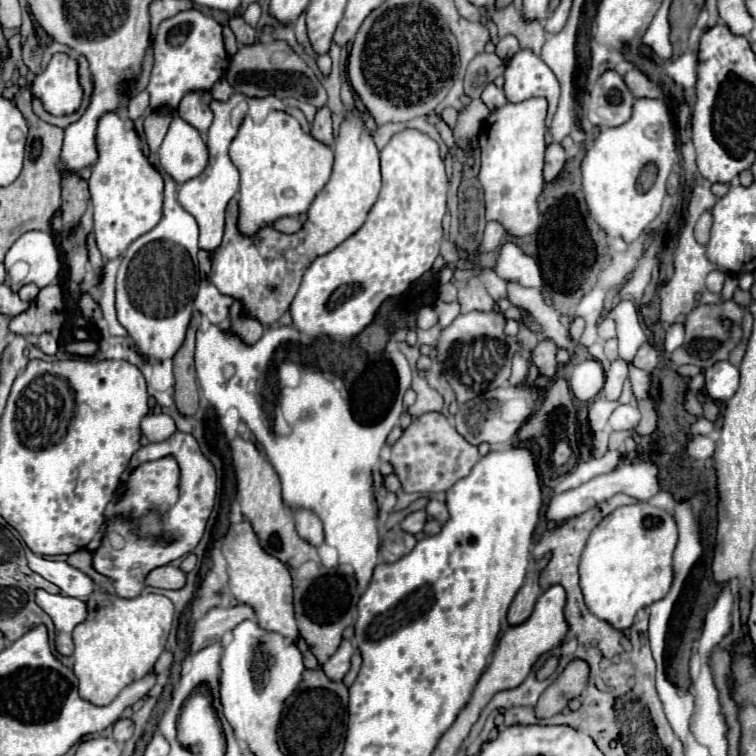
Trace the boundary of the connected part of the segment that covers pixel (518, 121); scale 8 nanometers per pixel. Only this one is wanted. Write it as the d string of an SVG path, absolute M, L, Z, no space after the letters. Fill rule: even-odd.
M530 98L520 104L506 104L500 110L494 112L494 122L490 118L490 124L484 124L480 132L480 184L484 188L484 200L486 200L486 220L496 220L504 226L504 230L510 236L524 238L537 232L540 227L540 213L536 200L542 192L544 184L544 150L546 150L546 98Z

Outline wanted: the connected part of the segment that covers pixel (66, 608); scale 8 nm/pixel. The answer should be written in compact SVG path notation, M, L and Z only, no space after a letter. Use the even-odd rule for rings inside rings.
M36 590L36 604L52 618L56 626L56 650L62 656L70 656L74 650L72 630L76 624L86 620L86 602L80 598L64 594L48 594L46 590Z

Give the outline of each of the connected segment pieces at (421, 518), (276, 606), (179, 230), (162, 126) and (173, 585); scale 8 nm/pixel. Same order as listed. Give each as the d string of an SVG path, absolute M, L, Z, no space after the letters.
M424 510L412 512L412 514L408 514L408 516L400 522L400 528L402 528L404 532L408 532L408 534L418 534L418 532L422 532L426 518L428 518L428 516L426 516Z
M250 522L230 524L224 542L222 554L228 564L228 592L240 602L254 610L256 624L268 632L282 634L284 640L298 644L298 628L292 612L292 578L286 564L282 564L276 556L268 554L252 530Z
M162 172L164 206L162 220L148 234L130 244L122 256L116 276L116 310L120 324L128 330L144 356L158 360L172 358L184 342L192 314L192 300L198 290L198 224L176 200L176 184Z
M166 108L150 112L150 114L146 116L146 120L144 120L144 140L146 140L146 144L150 146L148 160L150 160L150 164L154 164L154 168L158 168L158 170L160 170L160 166L158 166L158 160L156 160L156 152L158 152L160 144L162 144L162 140L164 140L164 136L166 136L166 132L168 132L170 122L172 122L172 112L166 110Z
M170 564L162 566L162 568L154 568L146 580L148 586L156 586L156 588L168 588L168 590L178 590L184 586L186 582L186 574L180 568L174 568Z

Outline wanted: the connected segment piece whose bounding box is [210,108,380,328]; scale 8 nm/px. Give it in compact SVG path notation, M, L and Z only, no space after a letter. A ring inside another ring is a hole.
M352 112L344 118L338 130L334 144L334 170L328 184L314 198L314 204L308 210L308 220L296 234L282 234L274 228L264 228L256 238L246 238L236 228L236 198L226 206L226 224L224 238L220 248L212 256L212 274L210 282L222 292L238 300L244 308L244 314L258 320L264 328L276 324L282 314L288 310L300 280L306 268L318 256L334 250L346 238L350 238L364 222L366 214L374 206L380 192L380 152L372 138L372 132L366 128L360 112Z

